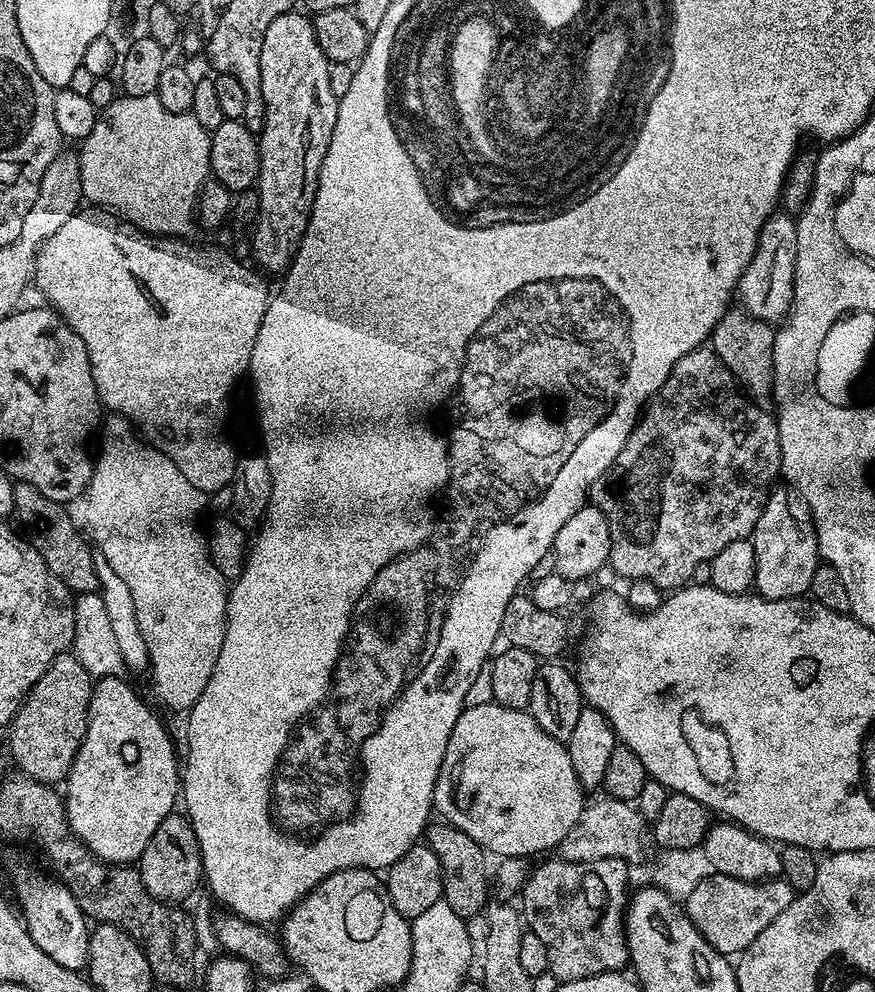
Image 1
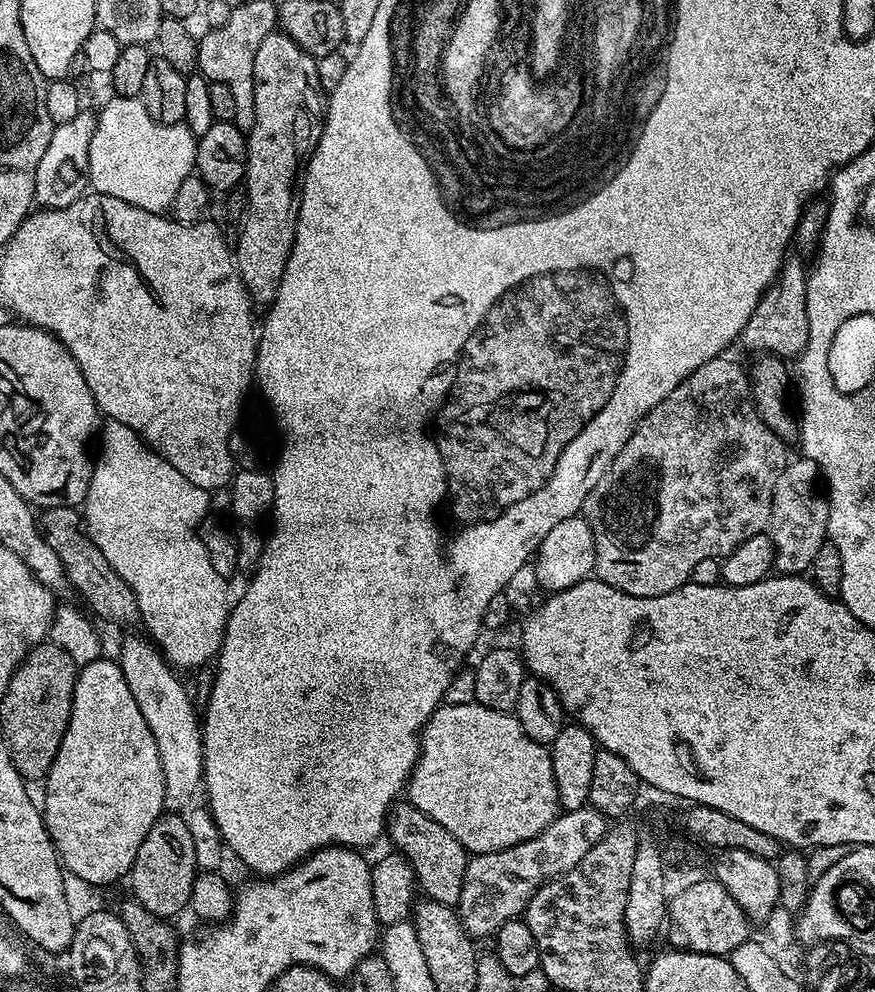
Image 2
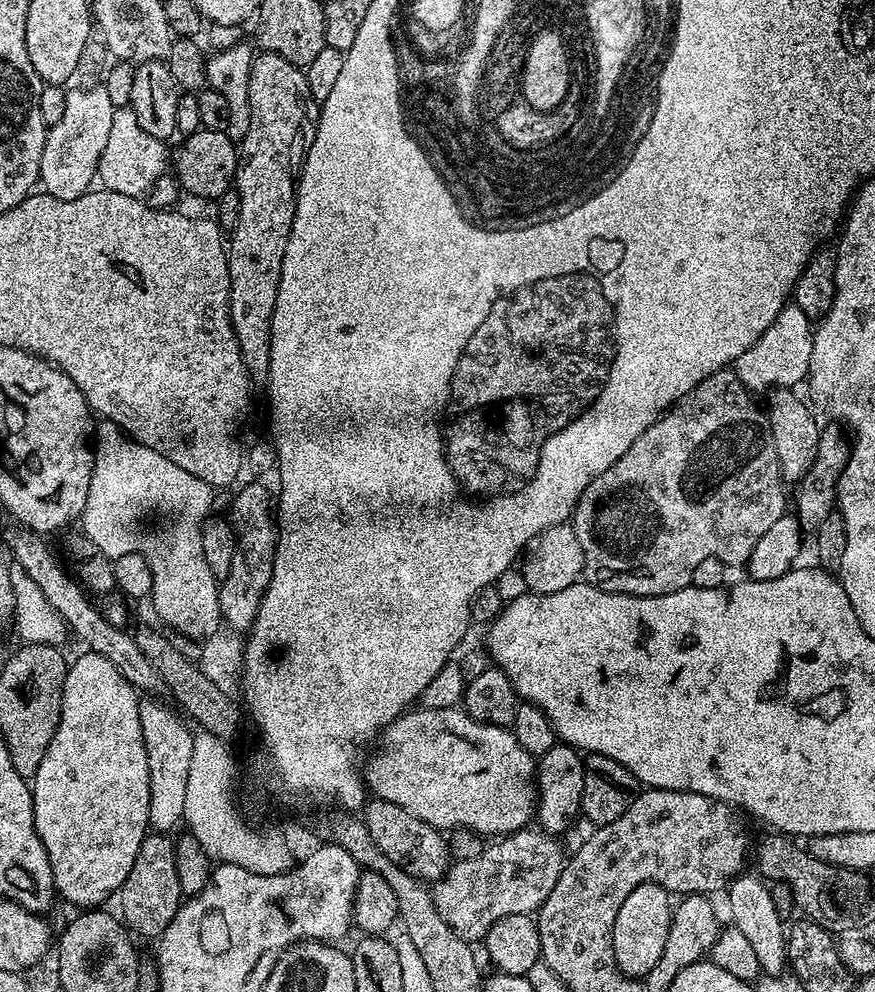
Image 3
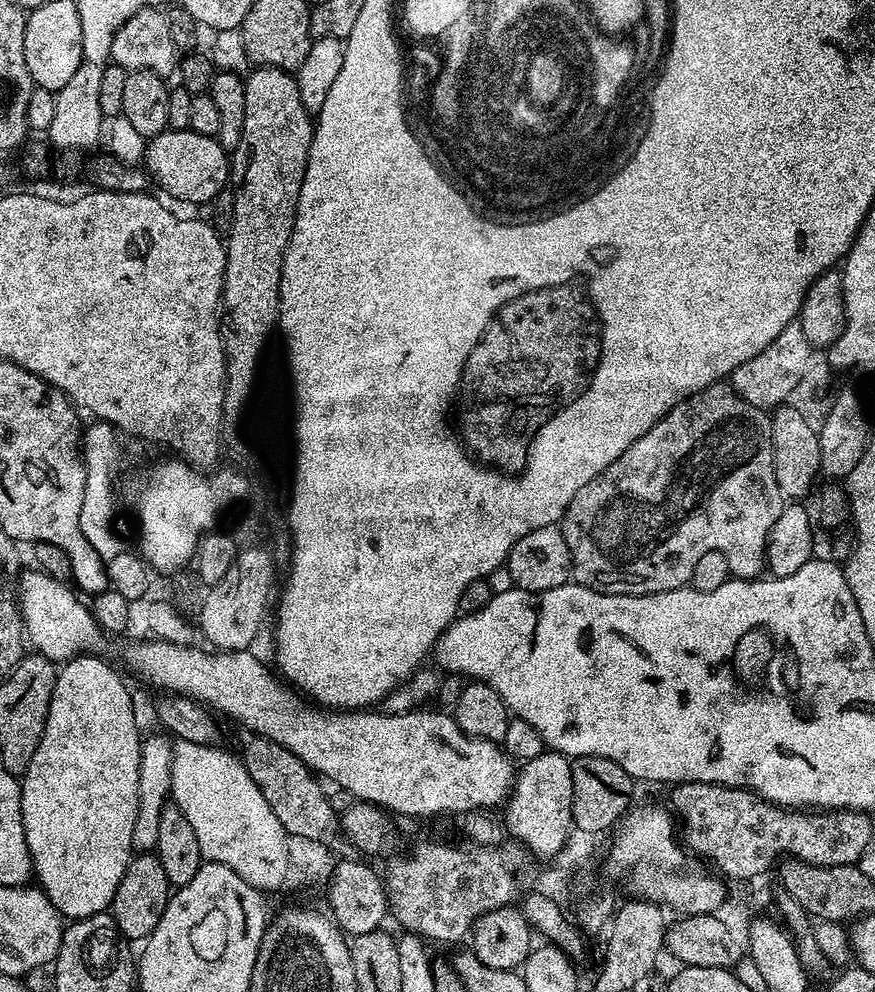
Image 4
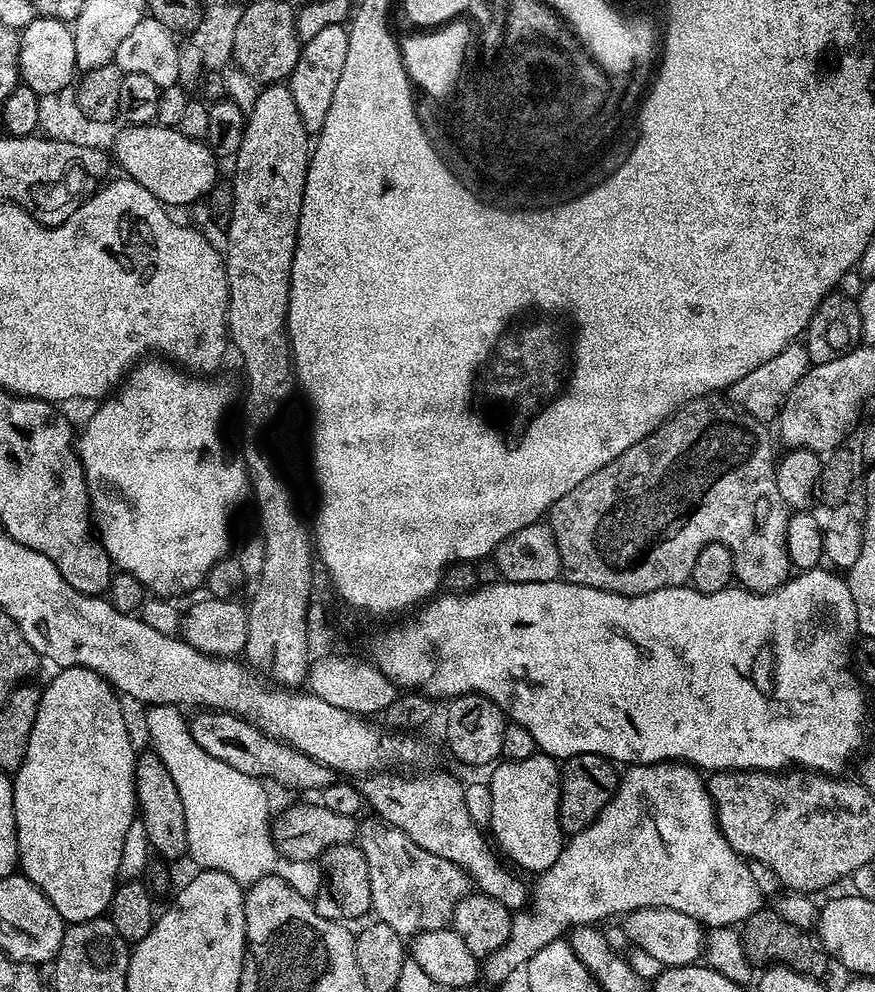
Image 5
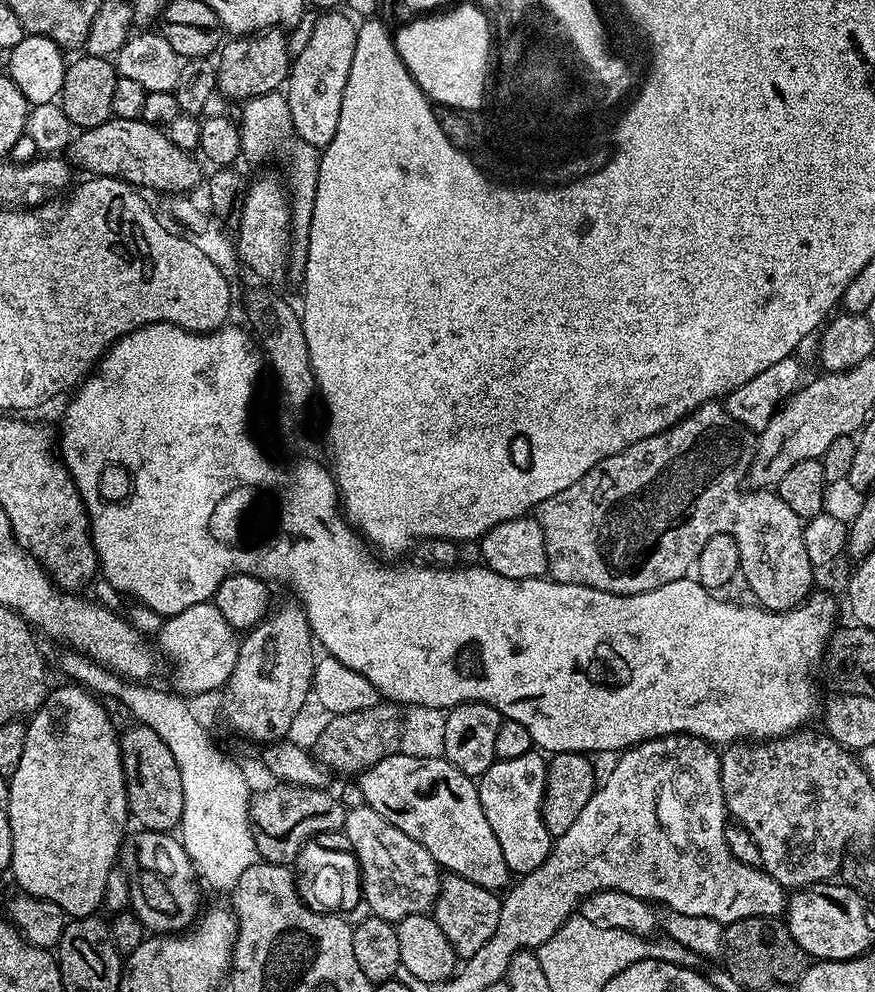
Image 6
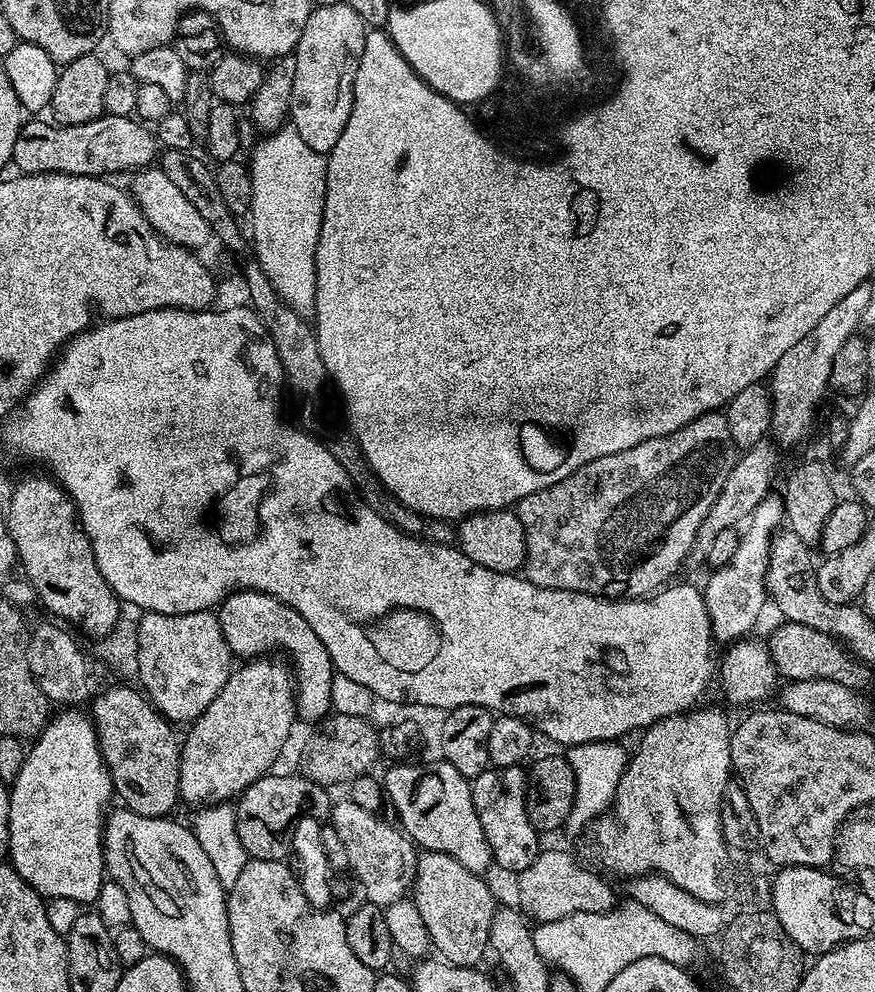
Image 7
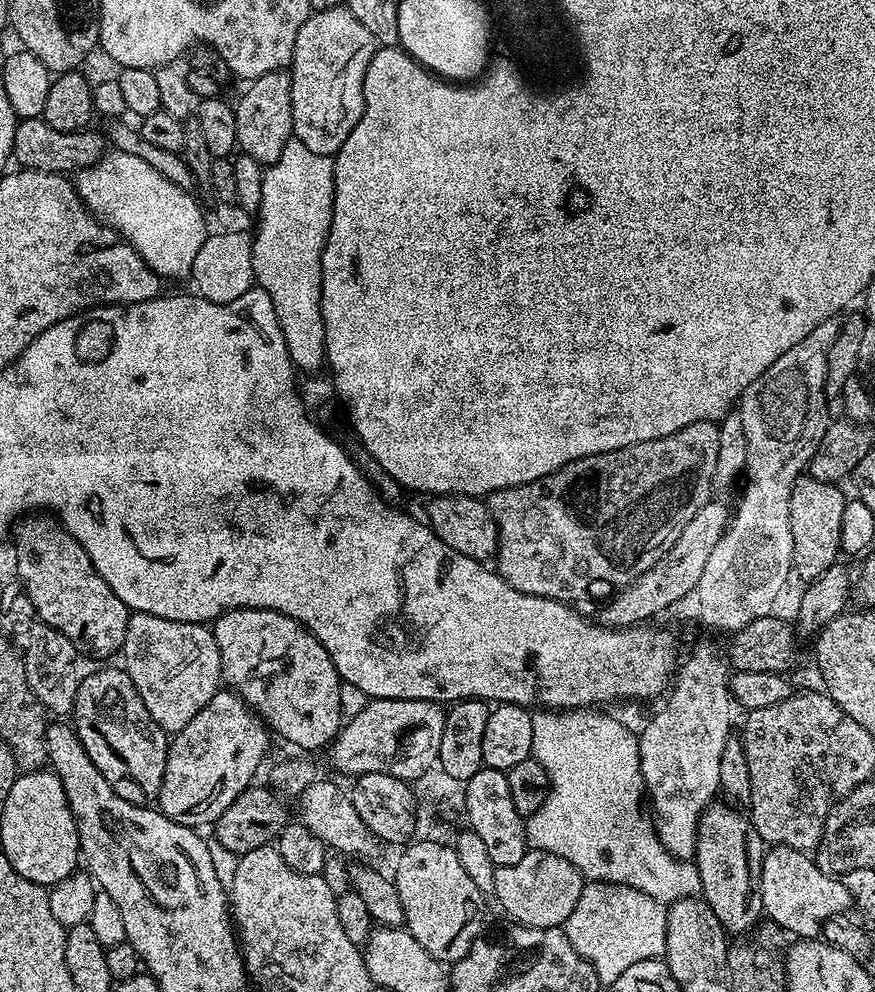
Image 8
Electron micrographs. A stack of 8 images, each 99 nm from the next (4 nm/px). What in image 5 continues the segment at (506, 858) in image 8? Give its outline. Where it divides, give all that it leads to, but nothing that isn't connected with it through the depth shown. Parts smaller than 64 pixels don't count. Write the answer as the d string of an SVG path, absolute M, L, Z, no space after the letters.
M543 754L521 760L504 760L491 769L492 777L488 780L491 839L505 857L508 855L518 867L531 874L550 870L566 843L558 818L560 769L561 765L553 757Z

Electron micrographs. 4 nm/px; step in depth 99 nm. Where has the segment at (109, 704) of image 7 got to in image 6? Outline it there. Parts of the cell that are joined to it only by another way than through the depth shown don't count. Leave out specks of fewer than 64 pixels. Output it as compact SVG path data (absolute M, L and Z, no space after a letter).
M136 722L133 725L133 728L128 728L125 732L123 729L119 733L131 819L135 823L137 820L141 829L171 833L179 829L184 809L182 774L178 770L178 762L174 762L170 746L166 746L166 742L162 742L162 738L148 724Z

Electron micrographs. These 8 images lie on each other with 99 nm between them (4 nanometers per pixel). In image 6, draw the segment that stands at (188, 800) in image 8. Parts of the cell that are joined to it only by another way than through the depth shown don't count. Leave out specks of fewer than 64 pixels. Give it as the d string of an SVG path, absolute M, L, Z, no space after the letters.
M299 606L269 611L264 619L247 629L245 636L248 637L240 640L234 674L230 674L222 692L224 716L238 735L261 740L261 745L267 746L287 737L294 714L312 691L312 672L318 656L312 653L312 628Z

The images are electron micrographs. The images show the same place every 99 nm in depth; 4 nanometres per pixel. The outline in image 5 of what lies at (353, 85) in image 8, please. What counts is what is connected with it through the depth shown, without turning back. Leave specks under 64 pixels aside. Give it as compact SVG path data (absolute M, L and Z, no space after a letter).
M344 24L330 25L302 44L297 65L286 83L290 94L294 94L294 106L298 106L298 114L302 114L302 126L306 126L310 134L319 133L326 122L326 114L330 114L330 102L334 102L334 89L342 78L349 47L348 29Z

